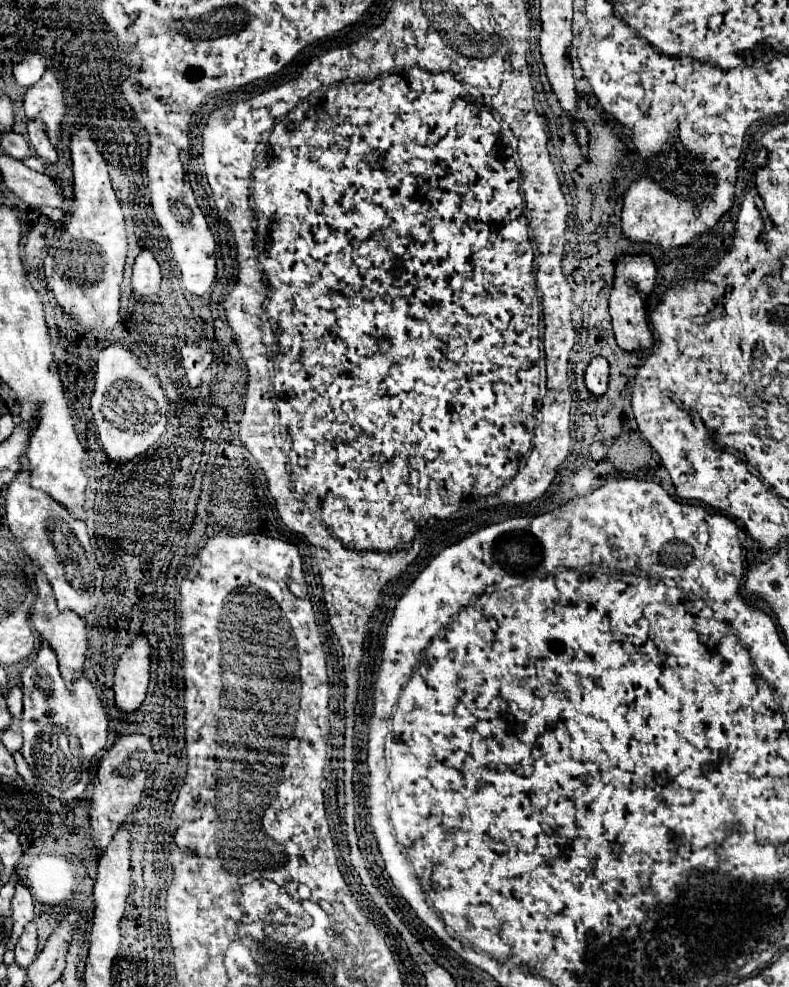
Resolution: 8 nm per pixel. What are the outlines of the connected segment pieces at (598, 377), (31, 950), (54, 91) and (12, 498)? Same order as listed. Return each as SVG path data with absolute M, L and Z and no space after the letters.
M595 357L585 371L585 385L593 395L603 395L609 381L609 363L605 357Z
M29 923L25 927L25 933L19 937L15 945L15 961L21 967L29 967L37 957L35 951L37 951L37 929L35 929L35 923Z
M47 69L43 77L25 91L23 109L29 119L41 119L45 123L45 133L49 141L57 145L61 139L67 105L63 99L63 85L53 71Z
M21 457L21 469L17 471L17 477L9 483L7 493L5 493L5 511L7 511L5 519L9 523L9 529L13 531L15 537L21 539L25 553L43 567L53 587L59 609L73 609L77 615L87 617L87 613L91 613L95 605L99 603L101 587L105 581L103 577L99 577L99 573L93 573L93 569L99 567L99 563L93 553L85 525L81 527L83 531L79 531L81 547L73 549L73 519L75 517L69 511L59 513L59 507L63 505L57 505L57 501L53 501L47 493L35 491L29 485L29 461Z

